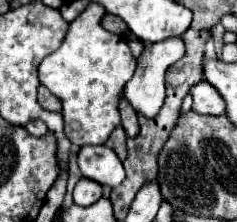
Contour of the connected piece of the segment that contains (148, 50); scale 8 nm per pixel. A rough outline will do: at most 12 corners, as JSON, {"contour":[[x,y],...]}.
{"contour":[[181,38],[147,44],[125,84],[131,106],[157,116],[167,68],[181,60]]}

